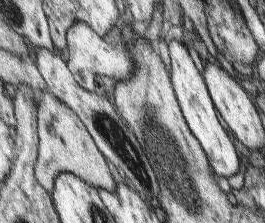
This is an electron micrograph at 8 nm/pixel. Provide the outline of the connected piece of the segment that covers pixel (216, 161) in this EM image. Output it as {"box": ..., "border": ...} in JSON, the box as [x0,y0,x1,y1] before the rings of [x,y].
{"box":[168,40,239,178],"border":[[[171,40],[168,45],[170,57],[170,75],[171,81],[174,83],[175,97],[178,97],[179,105],[182,106],[183,117],[186,124],[190,126],[191,133],[198,138],[199,145],[202,146],[203,153],[206,154],[207,161],[214,170],[215,175],[222,175],[227,178],[233,175],[239,169],[239,159],[235,155],[235,149],[225,133],[225,129],[221,127],[215,109],[213,109],[213,102],[211,101],[208,91],[205,91],[203,79],[199,75],[199,71],[195,69],[189,53],[185,51],[185,47],[179,41]]]}

